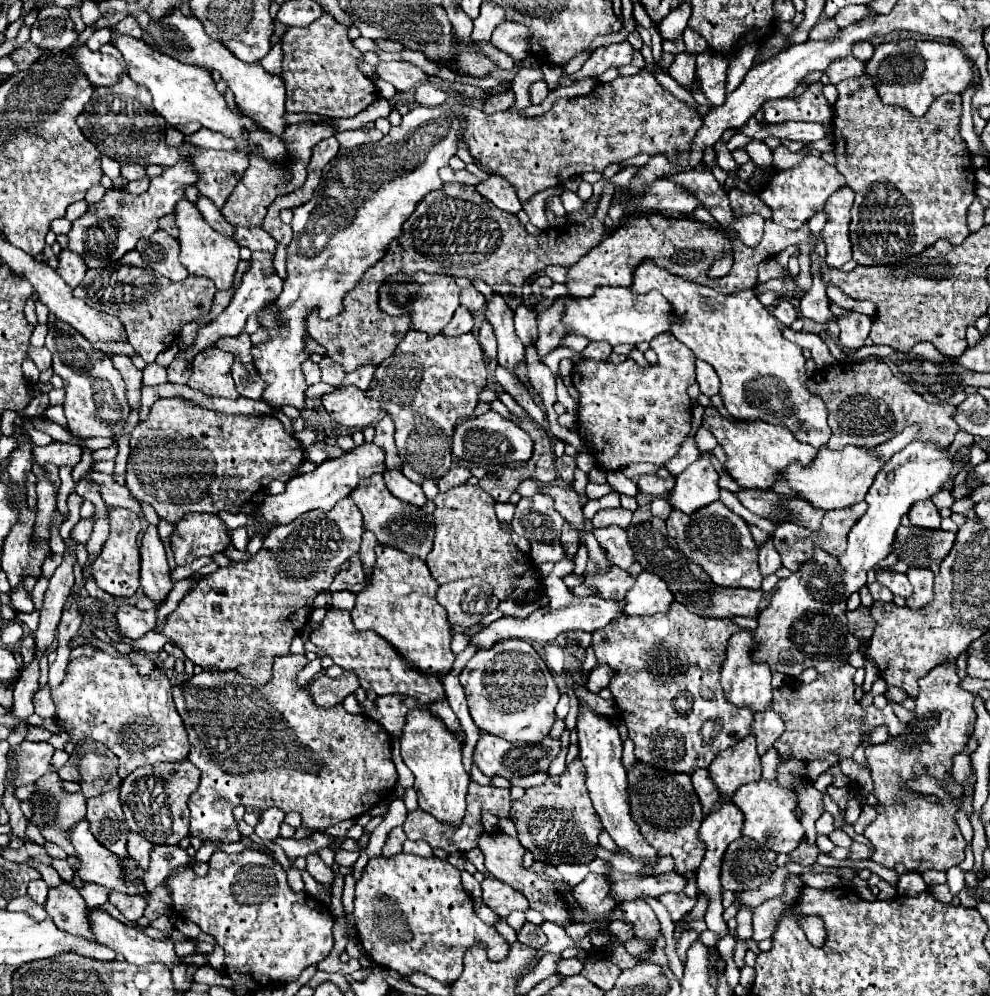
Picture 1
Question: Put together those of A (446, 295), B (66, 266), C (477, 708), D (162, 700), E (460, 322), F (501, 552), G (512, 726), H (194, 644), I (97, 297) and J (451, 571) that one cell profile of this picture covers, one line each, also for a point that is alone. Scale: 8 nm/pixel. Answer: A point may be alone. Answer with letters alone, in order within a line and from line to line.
A
B
C G
D
E
F J
H
I

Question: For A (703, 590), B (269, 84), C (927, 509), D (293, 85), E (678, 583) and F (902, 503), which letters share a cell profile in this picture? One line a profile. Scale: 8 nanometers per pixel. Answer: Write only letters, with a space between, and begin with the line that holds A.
A E
B
C
D
F

